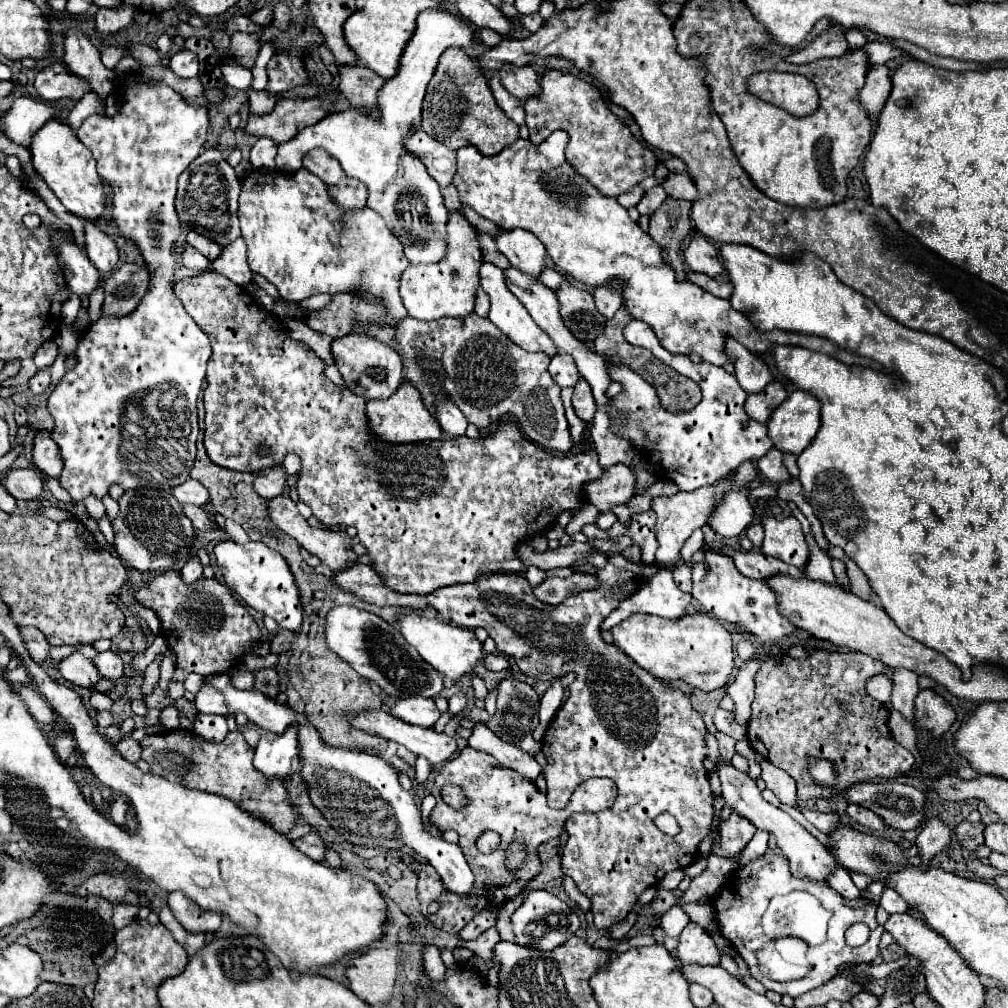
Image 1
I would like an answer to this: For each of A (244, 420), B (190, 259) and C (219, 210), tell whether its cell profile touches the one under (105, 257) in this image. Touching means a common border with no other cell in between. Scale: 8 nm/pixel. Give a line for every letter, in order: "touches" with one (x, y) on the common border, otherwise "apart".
A: apart
B: apart
C: apart

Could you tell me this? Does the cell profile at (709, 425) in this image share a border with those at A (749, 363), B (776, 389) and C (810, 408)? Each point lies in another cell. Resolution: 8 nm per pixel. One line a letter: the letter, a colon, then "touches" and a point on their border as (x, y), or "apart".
A: touches (739, 384)
B: touches (749, 415)
C: touches (772, 441)

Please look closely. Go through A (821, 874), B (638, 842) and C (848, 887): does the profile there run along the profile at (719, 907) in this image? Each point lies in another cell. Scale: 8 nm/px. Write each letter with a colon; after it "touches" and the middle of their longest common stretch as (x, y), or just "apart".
A: touches (798, 877)
B: apart
C: touches (841, 895)

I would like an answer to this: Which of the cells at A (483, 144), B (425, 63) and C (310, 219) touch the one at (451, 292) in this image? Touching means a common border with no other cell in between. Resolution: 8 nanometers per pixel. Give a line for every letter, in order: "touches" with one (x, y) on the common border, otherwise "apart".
A: apart
B: touches (446, 247)
C: touches (399, 292)

